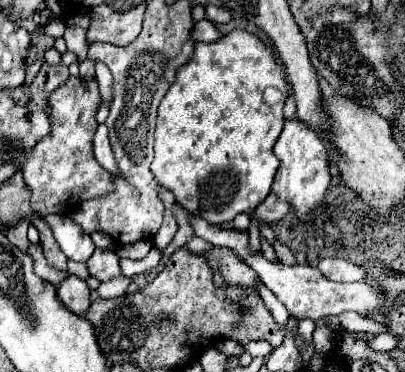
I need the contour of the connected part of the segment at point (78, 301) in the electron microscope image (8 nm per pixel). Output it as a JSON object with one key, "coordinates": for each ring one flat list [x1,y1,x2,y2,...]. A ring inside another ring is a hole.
{"coordinates":[[67,275,57,289,57,295,65,303,65,307,69,307,69,311,73,311,77,315,83,315,91,305,89,287,77,275]]}

